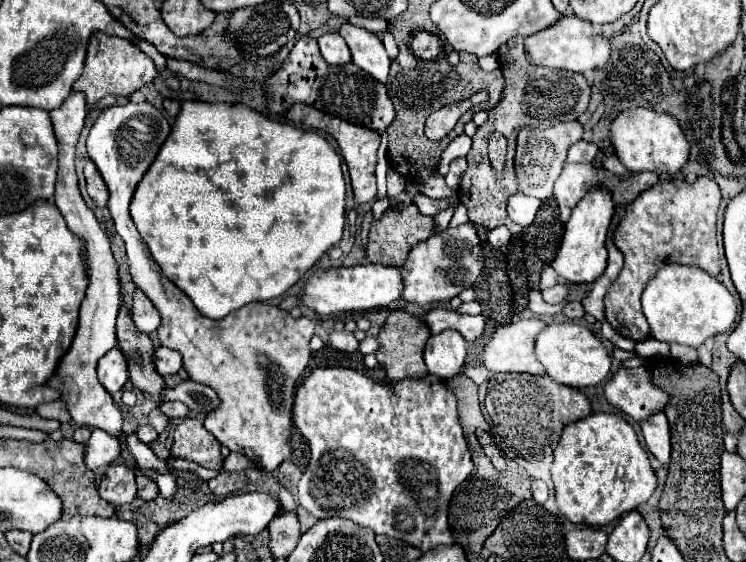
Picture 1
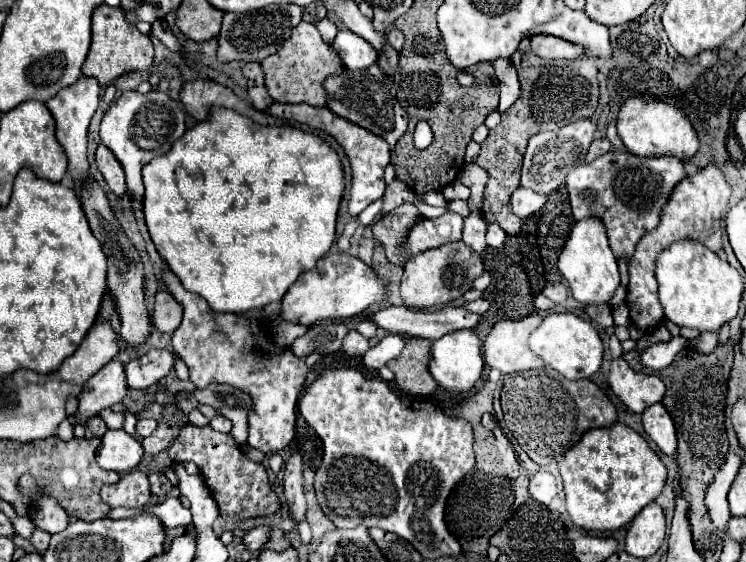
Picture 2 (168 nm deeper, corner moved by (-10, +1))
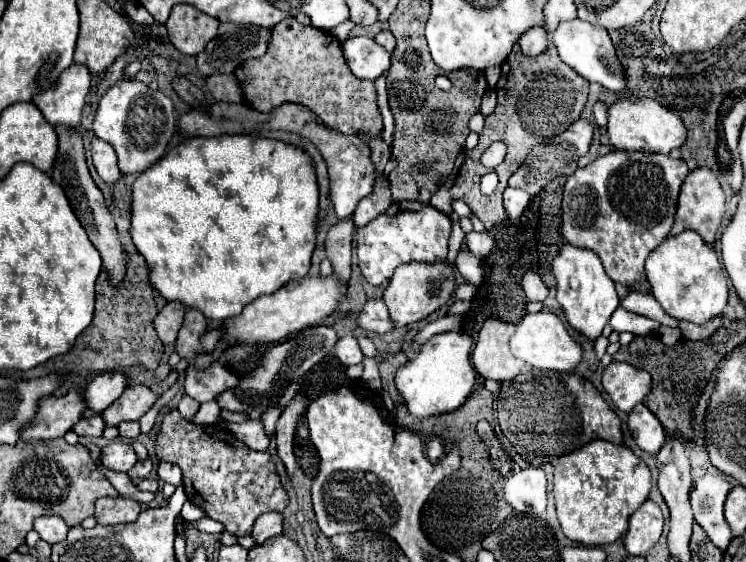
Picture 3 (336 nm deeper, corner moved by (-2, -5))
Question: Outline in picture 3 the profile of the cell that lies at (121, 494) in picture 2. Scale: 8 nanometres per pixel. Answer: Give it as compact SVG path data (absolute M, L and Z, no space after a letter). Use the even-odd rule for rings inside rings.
M128 496L100 498L100 500L96 500L94 518L98 520L98 524L104 524L104 526L126 524L126 522L134 522L138 518L140 510L142 510L140 502L136 502Z

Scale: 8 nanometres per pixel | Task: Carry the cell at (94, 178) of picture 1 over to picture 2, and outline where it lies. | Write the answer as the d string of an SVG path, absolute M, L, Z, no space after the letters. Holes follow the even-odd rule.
M100 144L96 150L96 164L98 164L98 170L102 172L102 176L106 178L110 190L116 196L122 196L126 192L126 178L124 178L122 164L104 144Z

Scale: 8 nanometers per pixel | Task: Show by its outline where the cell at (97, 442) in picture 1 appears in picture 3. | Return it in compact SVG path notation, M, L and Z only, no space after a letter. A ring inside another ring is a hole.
M110 442L100 450L100 464L112 472L128 472L136 460L132 446L126 442Z

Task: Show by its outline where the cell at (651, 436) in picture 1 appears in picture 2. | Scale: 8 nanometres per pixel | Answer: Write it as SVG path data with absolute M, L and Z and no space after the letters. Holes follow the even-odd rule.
M652 404L642 412L642 426L650 440L662 450L662 454L676 452L676 428L662 404Z

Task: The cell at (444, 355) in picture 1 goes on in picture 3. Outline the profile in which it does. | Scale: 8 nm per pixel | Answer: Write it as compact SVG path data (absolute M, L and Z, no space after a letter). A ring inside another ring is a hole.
M444 332L432 336L414 356L396 372L396 388L406 400L410 414L418 418L446 414L460 408L470 394L476 372L470 364L472 338L466 332Z

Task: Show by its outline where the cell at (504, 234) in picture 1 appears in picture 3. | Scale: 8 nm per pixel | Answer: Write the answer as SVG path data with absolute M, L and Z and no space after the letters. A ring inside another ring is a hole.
M470 232L470 234L466 234L466 242L468 242L470 252L472 252L474 256L478 256L478 258L488 256L490 250L492 250L492 246L494 246L494 240L490 238L488 232L484 232L484 234Z

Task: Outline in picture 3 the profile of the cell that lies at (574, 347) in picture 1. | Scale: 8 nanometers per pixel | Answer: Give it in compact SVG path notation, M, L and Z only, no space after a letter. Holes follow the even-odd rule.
M552 312L526 314L518 322L516 334L510 338L510 350L516 358L532 364L538 370L574 372L574 368L582 362L582 346L568 334L564 322Z

